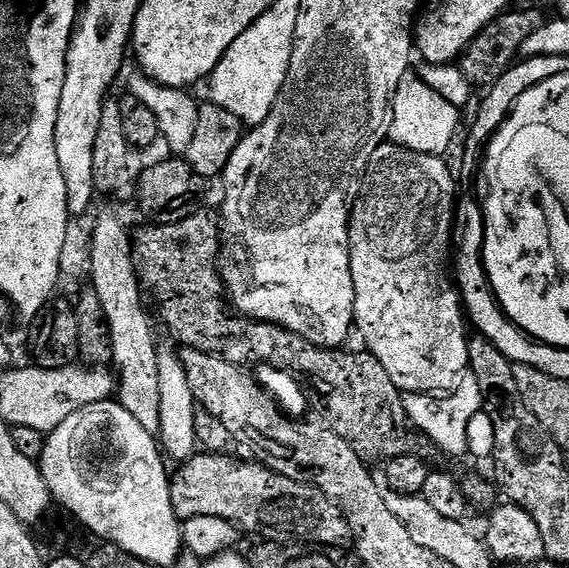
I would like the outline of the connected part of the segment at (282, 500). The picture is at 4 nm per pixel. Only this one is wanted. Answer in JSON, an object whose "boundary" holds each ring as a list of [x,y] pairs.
{"boundary":[[[194,452],[192,458],[178,468],[181,470],[172,474],[169,483],[171,507],[182,522],[193,516],[218,516],[219,519],[237,526],[242,534],[254,533],[255,536],[261,537],[257,539],[262,542],[284,541],[308,543],[313,547],[332,547],[331,545],[341,545],[350,540],[349,524],[343,511],[315,486],[287,479],[253,459],[240,461],[237,457],[224,457],[221,453],[201,452]]]}

